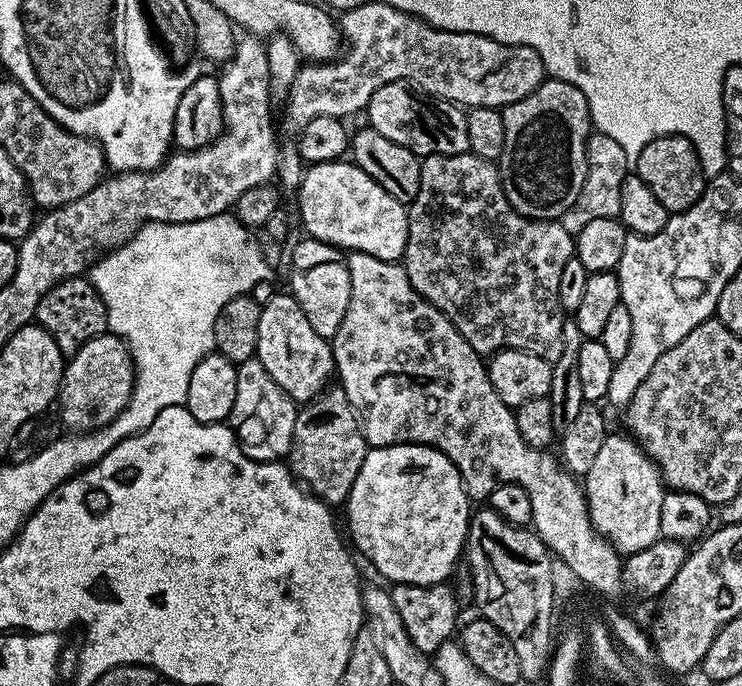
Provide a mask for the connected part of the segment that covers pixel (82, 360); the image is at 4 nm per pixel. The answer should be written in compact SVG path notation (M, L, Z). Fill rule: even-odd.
M105 334L86 342L64 365L58 409L65 429L73 433L92 432L106 426L128 405L134 383L134 363L127 343L119 336Z

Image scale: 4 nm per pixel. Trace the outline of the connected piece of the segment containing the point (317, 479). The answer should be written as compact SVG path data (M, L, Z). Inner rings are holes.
M332 386L297 411L294 434L286 457L293 477L311 495L329 506L337 506L347 501L368 450L368 441L364 438L356 409L344 397L343 388Z

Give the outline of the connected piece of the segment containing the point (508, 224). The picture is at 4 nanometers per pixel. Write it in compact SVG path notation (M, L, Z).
M469 151L453 156L423 157L420 162L418 194L412 199L411 204L407 205L407 210L408 237L402 263L416 293L423 296L429 304L433 304L460 331L462 338L466 338L466 342L470 342L474 351L480 353L481 357L488 358L491 352L500 352L503 348L508 348L505 352L498 353L492 361L489 359L486 364L490 382L494 386L498 398L502 398L506 407L514 410L518 406L522 406L522 402L530 402L530 398L547 396L552 385L553 361L551 359L543 360L540 356L550 355L549 357L551 357L553 354L559 353L564 342L566 313L558 298L558 281L562 278L562 269L566 267L566 262L570 262L570 258L574 255L573 233L567 232L563 223L555 220L527 220L522 214L515 212L504 193L499 167L493 161L478 158Z

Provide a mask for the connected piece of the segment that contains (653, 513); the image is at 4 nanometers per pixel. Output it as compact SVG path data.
M609 434L605 438L602 450L598 450L598 455L594 457L594 462L590 465L588 475L583 477L582 487L588 502L588 517L592 519L592 527L617 552L621 554L641 552L649 548L656 540L661 539L662 498L666 491L666 485L660 478L656 463L643 452L631 436Z

